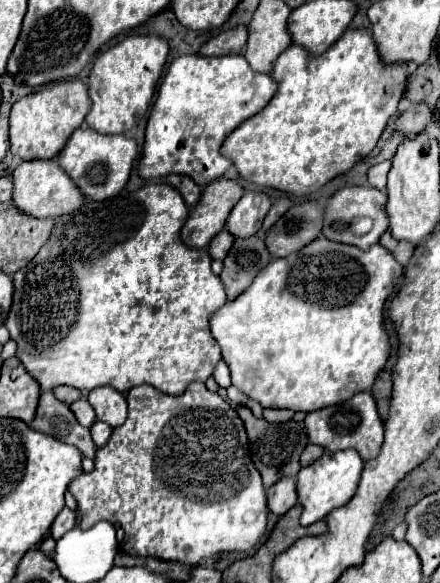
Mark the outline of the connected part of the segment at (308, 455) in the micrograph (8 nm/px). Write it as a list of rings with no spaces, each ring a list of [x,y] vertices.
[[[308,443],[306,449],[302,451],[302,467],[310,465],[310,463],[312,463],[314,459],[318,459],[322,453],[324,453],[322,447],[318,447],[318,445],[314,445],[314,443]]]

